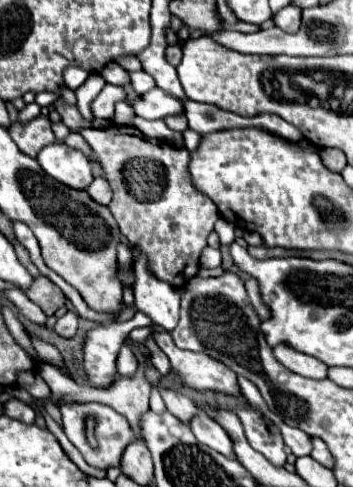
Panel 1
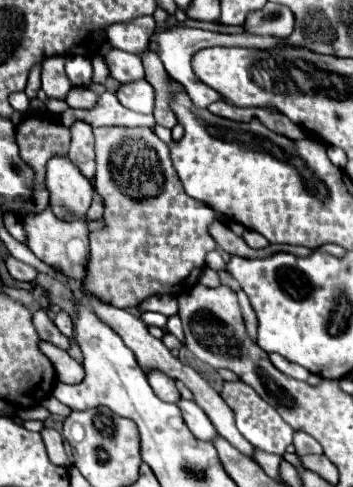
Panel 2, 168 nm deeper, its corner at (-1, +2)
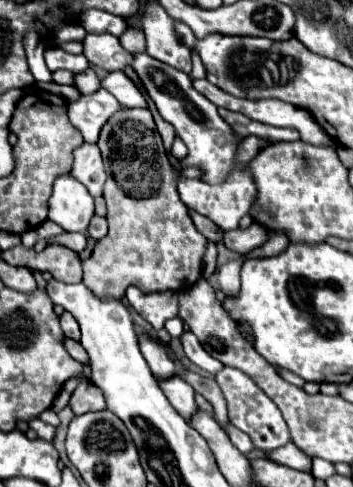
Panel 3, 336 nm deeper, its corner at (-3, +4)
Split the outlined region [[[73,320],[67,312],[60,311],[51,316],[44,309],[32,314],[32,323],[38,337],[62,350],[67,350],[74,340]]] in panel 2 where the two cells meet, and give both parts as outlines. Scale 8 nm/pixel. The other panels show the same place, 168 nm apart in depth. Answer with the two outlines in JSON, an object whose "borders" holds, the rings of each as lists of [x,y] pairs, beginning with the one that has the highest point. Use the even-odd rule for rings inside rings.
{"borders":[[[[44,309],[34,312],[32,314],[32,323],[39,338],[58,346],[58,348],[62,348],[62,350],[69,348],[72,340],[64,336],[64,334],[58,330],[50,313],[46,313]]],[[[60,311],[57,314],[52,315],[54,324],[58,327],[58,330],[67,336],[67,338],[74,340],[73,320],[67,312]]]]}

